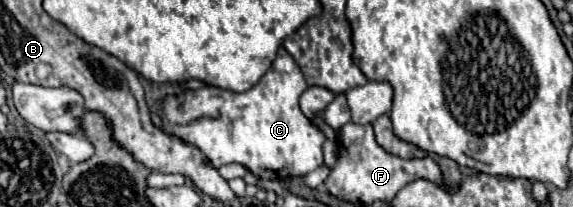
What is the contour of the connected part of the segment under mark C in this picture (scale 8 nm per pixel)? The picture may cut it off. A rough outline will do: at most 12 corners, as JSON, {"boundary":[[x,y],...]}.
{"boundary":[[279,47],[245,93],[163,99],[163,129],[261,179],[323,165],[325,135]]}

